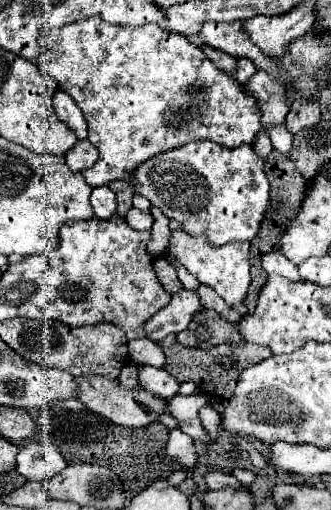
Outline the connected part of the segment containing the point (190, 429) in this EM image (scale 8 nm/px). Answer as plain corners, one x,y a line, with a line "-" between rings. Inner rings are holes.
177,394
167,402
167,408
171,416
179,422
179,428
191,438
205,440
205,442
209,442
209,438
201,428
198,411
207,405
207,401
209,405
211,401
206,394
191,394
191,396

